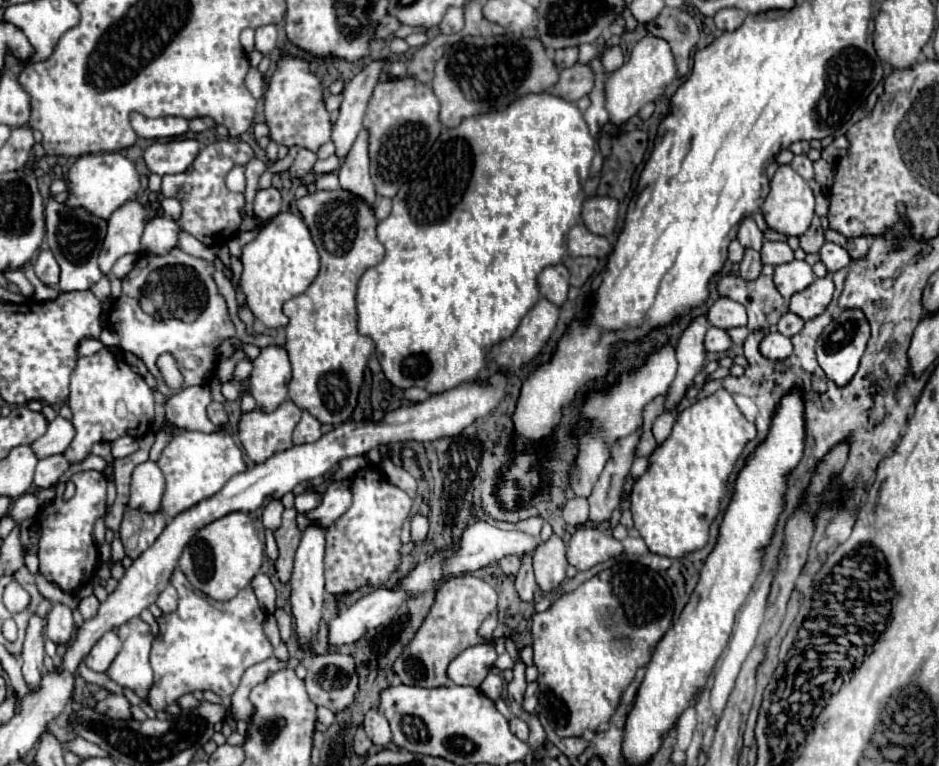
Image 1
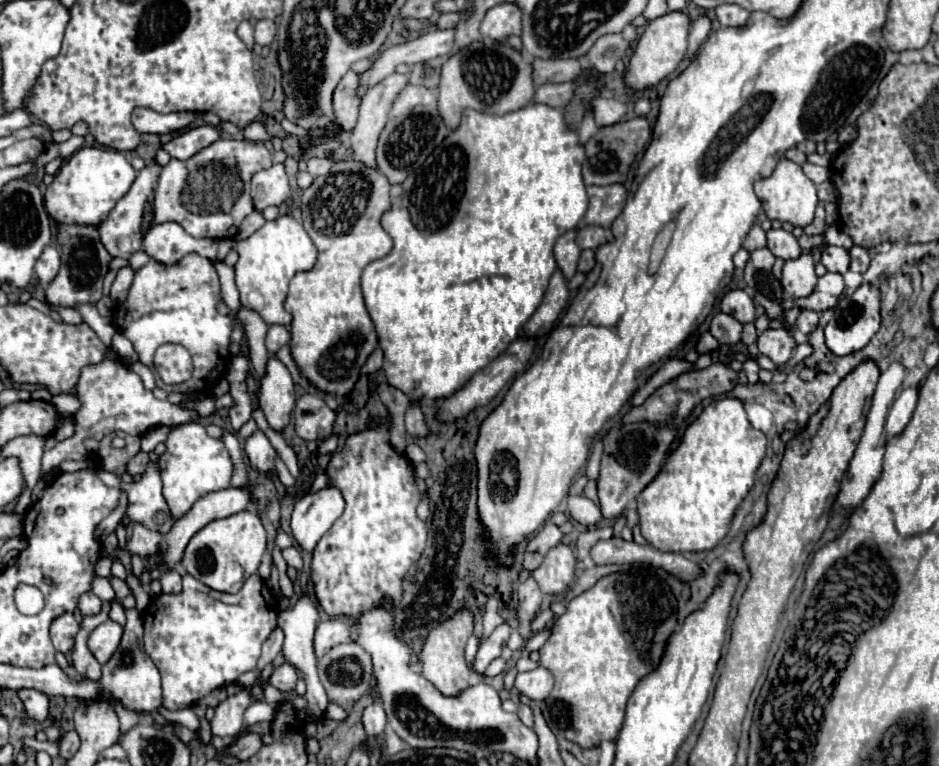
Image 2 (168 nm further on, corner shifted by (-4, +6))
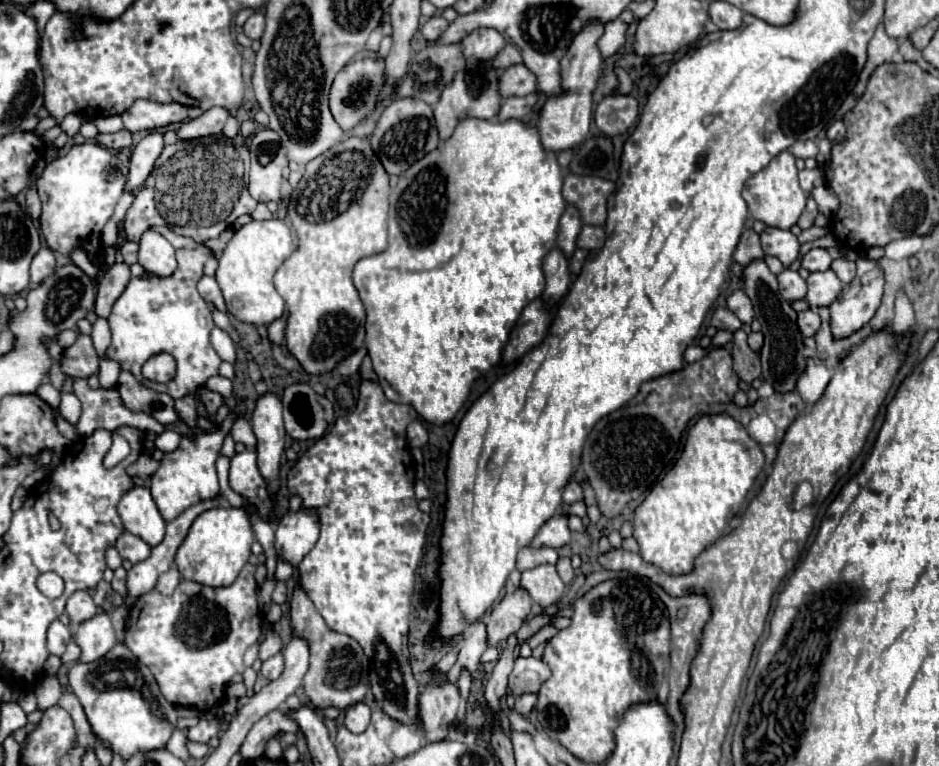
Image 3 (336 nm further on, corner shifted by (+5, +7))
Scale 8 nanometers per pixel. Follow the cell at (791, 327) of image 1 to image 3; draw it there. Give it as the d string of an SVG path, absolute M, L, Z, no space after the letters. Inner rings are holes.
M807 309L807 311L801 311L801 313L799 313L797 325L799 325L799 329L803 331L805 337L813 337L813 335L817 333L819 325L821 325L821 317L819 317L817 311Z

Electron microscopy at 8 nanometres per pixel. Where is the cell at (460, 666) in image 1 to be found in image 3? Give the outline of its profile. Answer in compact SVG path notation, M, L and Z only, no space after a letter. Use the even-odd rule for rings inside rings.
M523 587L509 591L493 607L493 611L485 617L489 645L499 645L509 635L513 635L521 627L521 623L529 615L529 611L531 611L531 597L527 595L527 591Z

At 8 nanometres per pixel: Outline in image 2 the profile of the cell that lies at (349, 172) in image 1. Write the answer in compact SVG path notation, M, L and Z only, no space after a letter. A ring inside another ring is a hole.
M392 74L384 78L376 88L370 88L368 94L362 98L358 124L350 134L352 154L356 162L362 162L368 168L376 168L376 142L388 120L388 108L392 106L392 100L396 100L404 84L408 84L408 76Z

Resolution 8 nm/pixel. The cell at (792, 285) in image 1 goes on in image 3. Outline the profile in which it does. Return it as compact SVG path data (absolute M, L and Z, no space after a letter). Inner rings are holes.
M785 269L777 279L779 279L781 295L783 295L787 301L797 301L797 299L803 299L803 297L805 297L805 293L807 293L807 283L799 277L797 271Z

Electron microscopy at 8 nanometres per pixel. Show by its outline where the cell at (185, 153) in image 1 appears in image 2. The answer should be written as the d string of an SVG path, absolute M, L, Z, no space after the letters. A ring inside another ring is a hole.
M198 126L192 130L186 130L184 134L174 136L170 142L166 142L162 148L176 160L188 160L196 152L208 148L208 144L216 142L220 138L220 130L216 126Z

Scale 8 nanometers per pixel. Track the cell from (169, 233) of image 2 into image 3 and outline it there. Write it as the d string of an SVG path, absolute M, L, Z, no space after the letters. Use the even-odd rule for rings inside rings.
M145 231L139 241L139 265L157 277L169 277L177 269L173 245L155 231Z

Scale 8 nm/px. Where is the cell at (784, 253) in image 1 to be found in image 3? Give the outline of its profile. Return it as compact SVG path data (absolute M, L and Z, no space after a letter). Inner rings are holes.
M767 227L761 233L761 245L767 255L777 257L785 267L789 267L799 257L799 247L801 247L801 243L791 231L773 229L773 227Z

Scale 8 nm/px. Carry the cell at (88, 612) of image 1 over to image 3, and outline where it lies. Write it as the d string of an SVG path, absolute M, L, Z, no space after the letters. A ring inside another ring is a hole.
M75 591L65 605L65 613L69 615L71 627L75 629L79 623L91 619L97 613L97 605L93 603L91 595L87 591Z

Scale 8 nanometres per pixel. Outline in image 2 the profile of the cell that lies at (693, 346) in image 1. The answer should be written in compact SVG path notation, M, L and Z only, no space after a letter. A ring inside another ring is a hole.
M704 332L696 344L696 352L698 354L708 354L708 352L714 352L718 350L718 340L710 334L710 332Z

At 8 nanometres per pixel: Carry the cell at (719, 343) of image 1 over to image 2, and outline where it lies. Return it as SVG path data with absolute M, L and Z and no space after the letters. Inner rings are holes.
M718 312L712 322L710 322L710 334L722 344L722 346L734 346L740 342L740 334L742 334L742 324L728 316Z

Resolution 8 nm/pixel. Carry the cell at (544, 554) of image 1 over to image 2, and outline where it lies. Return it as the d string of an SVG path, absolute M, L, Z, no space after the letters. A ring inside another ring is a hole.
M558 544L544 556L540 568L532 572L544 594L558 594L568 588L574 578L576 556L568 544Z

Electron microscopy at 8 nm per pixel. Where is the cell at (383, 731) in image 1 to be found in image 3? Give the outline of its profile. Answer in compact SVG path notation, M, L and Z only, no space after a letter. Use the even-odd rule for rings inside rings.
M365 703L351 705L345 711L345 727L351 733L363 733L367 729L367 723L371 721L371 709Z

